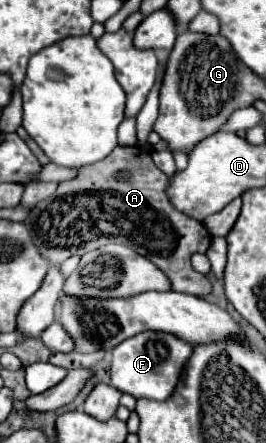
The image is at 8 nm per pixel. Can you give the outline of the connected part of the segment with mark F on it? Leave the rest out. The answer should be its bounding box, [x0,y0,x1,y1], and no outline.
[112,331,192,401]

